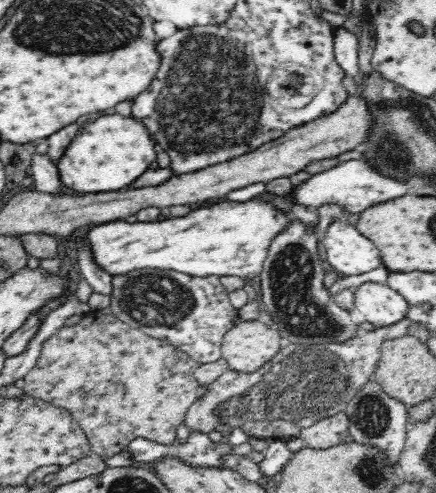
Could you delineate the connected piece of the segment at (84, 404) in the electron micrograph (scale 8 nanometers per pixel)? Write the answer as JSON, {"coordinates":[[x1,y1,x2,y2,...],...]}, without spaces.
{"coordinates":[[89,312,81,322,59,328,41,344,35,366,23,378,23,389,33,398,69,410,87,435,91,454,106,460,121,453,139,437,161,445,177,441,177,427,184,423,190,406,198,401,197,388,200,384,194,372,199,365,169,341,160,341,131,328,113,313,100,315]]}

